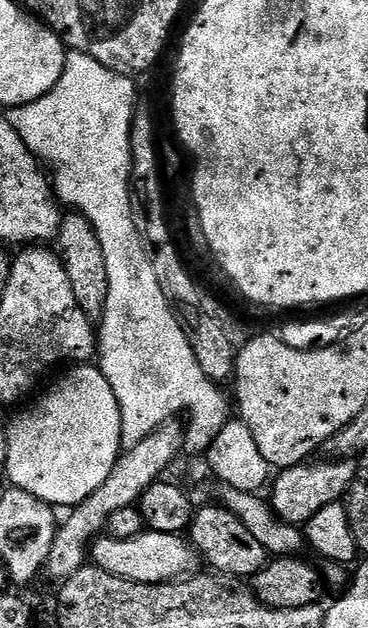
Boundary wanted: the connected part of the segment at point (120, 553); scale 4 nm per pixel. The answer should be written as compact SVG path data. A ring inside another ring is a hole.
M146 530L140 536L126 540L94 540L91 545L91 560L107 574L115 574L124 580L134 580L140 584L164 584L167 580L175 580L192 573L193 563L199 560L199 556L184 535L172 536Z

